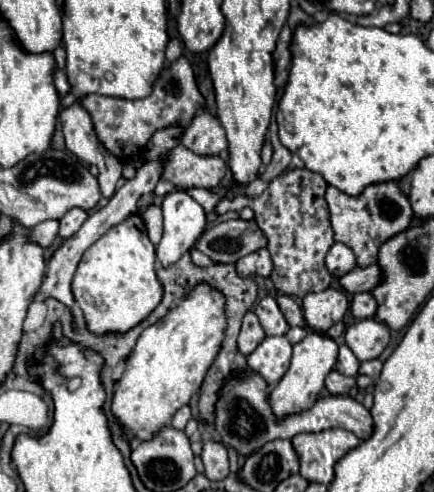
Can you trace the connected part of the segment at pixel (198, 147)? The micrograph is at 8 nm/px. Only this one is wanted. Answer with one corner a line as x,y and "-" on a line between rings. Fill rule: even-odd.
211,113
197,115
185,129
181,143
197,155
219,155
227,149
225,129

